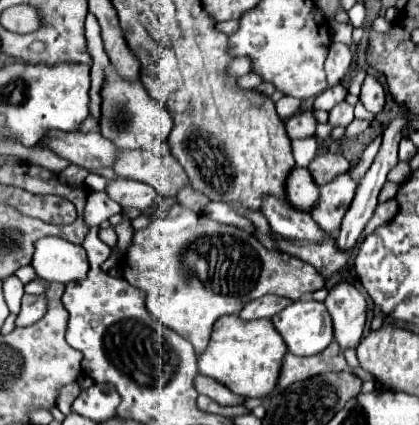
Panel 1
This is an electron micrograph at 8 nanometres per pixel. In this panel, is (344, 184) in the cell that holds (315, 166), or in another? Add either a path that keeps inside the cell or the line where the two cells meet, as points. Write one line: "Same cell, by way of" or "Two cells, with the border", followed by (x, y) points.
Two cells, with the border (319, 186), (325, 185), (326, 183), (330, 183), (330, 181), (333, 181), (338, 175), (343, 175), (344, 173), (349, 172)

